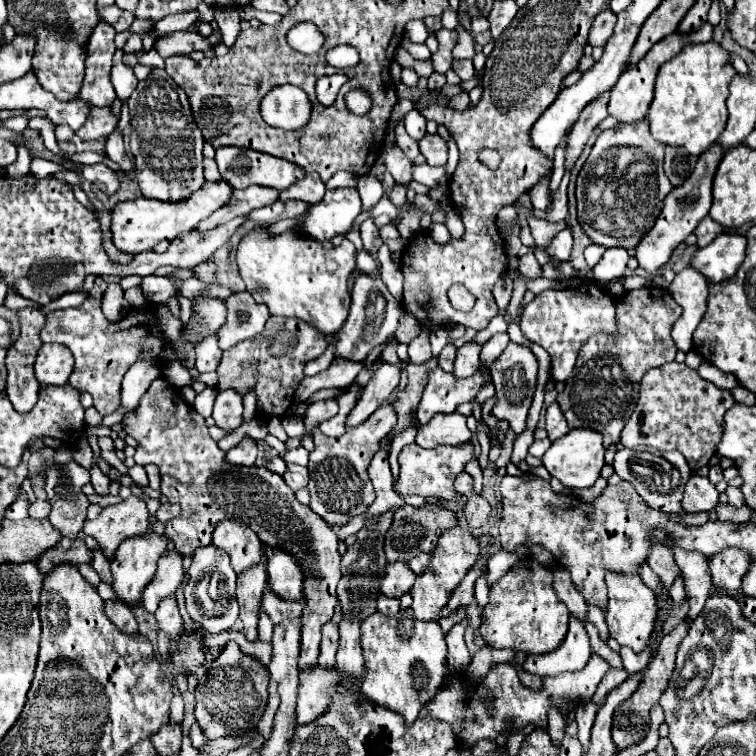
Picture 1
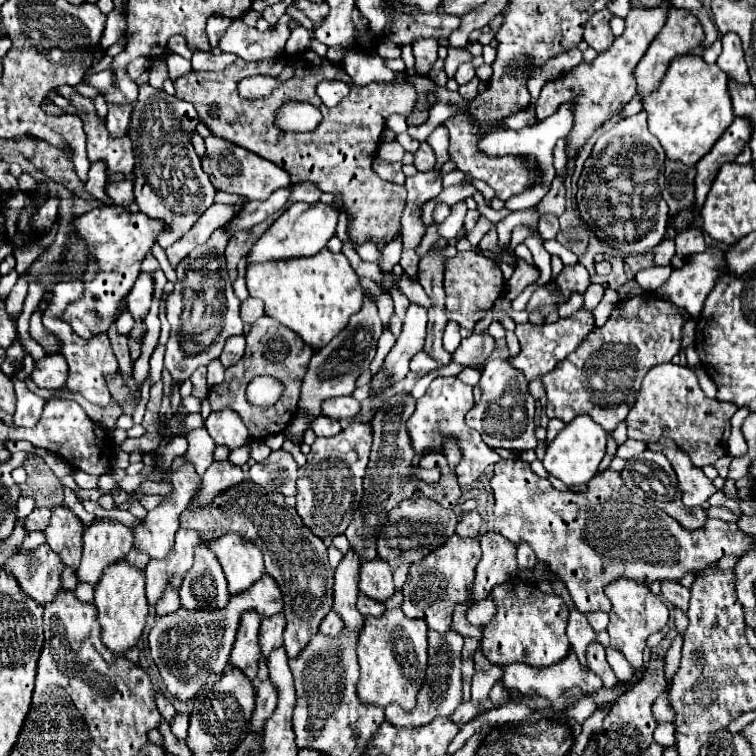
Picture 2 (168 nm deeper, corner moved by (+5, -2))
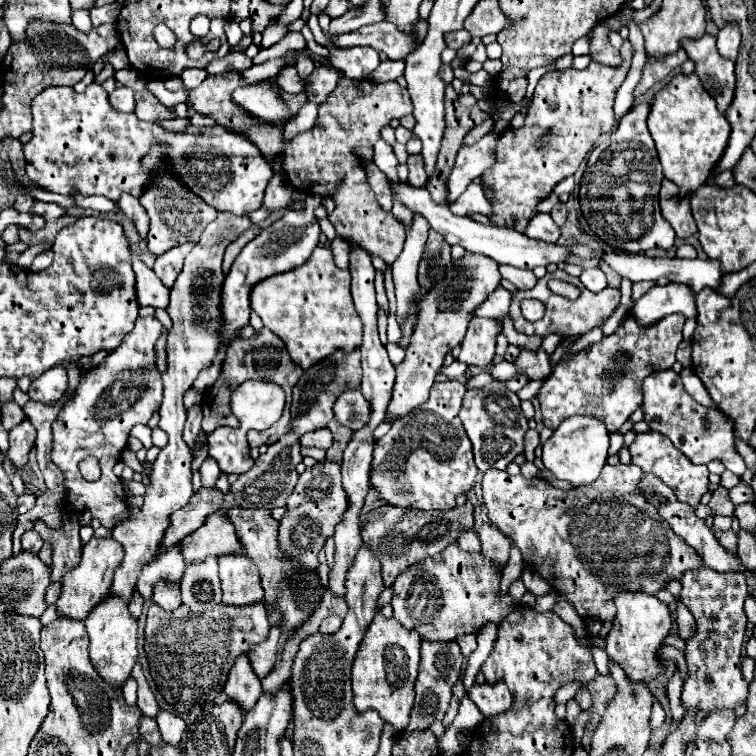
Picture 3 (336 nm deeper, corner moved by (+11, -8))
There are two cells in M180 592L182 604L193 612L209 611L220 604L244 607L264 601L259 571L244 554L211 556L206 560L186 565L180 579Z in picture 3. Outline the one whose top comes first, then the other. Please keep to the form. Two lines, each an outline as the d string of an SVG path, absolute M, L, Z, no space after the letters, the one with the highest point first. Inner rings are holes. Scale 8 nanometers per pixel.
M244 554L218 556L222 604L244 607L264 601L259 571Z
M218 557L194 561L185 567L180 579L182 604L193 612L205 612L222 604L221 580L218 576Z

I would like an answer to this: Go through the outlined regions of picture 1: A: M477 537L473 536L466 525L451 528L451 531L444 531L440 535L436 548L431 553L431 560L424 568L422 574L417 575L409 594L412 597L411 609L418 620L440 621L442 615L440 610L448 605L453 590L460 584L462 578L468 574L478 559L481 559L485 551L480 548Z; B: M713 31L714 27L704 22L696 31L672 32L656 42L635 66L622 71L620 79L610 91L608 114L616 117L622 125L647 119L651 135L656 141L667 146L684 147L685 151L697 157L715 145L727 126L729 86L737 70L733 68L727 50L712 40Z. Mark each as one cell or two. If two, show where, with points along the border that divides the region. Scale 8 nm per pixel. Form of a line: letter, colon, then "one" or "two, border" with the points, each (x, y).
A: one
B: two, border (711, 40), (688, 44), (658, 69), (654, 81), (653, 100), (646, 113), (647, 118)

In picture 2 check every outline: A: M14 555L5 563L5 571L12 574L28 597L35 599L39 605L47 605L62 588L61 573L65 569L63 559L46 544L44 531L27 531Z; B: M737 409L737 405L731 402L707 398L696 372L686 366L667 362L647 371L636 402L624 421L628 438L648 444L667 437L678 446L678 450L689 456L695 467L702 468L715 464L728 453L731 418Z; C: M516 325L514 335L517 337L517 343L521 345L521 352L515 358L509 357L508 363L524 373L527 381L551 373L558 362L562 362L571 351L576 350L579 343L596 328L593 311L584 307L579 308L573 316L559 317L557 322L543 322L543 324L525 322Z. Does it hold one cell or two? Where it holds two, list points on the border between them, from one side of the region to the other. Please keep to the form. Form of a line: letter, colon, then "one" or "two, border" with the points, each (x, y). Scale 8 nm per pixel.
A: two, border (45, 543), (31, 549), (17, 553)
B: one
C: one

